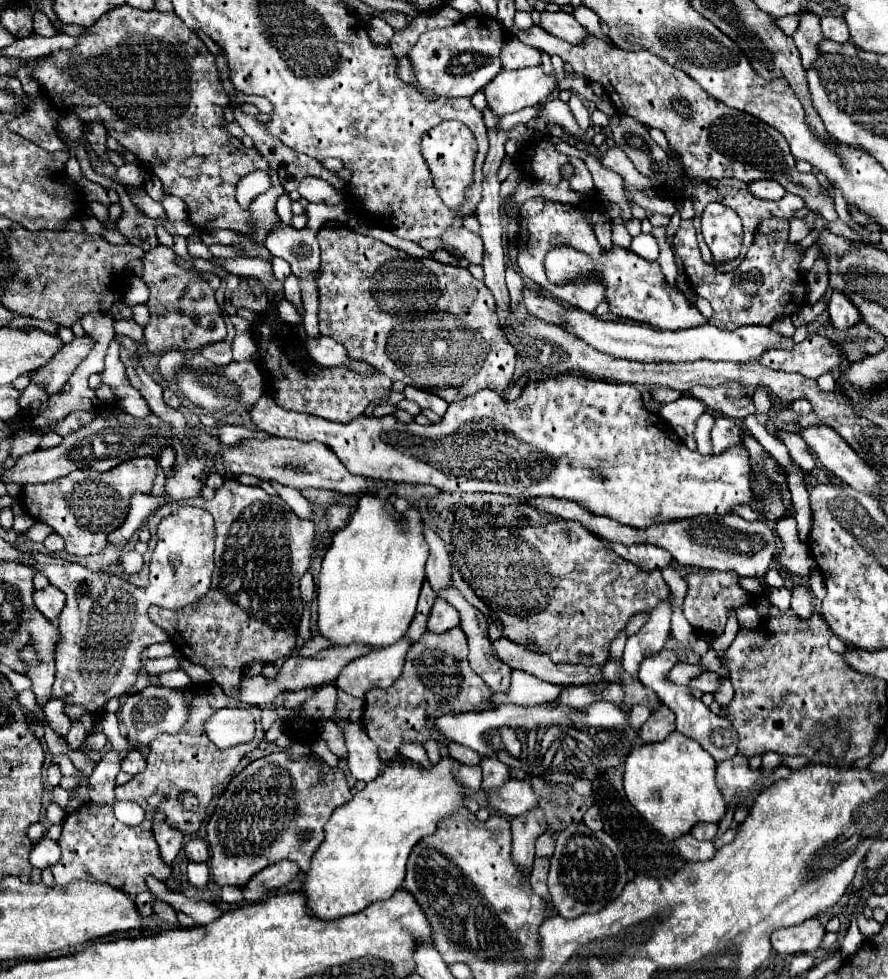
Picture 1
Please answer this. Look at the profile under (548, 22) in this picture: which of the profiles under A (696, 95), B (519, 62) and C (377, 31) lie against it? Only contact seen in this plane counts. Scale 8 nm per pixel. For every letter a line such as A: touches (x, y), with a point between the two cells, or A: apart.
A: touches (563, 39)
B: apart
C: apart

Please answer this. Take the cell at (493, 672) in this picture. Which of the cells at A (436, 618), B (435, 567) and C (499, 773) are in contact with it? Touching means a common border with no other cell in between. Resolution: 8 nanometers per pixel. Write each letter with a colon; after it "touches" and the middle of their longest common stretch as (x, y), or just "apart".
A: touches (453, 608)
B: touches (443, 589)
C: apart

